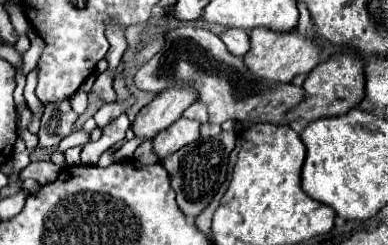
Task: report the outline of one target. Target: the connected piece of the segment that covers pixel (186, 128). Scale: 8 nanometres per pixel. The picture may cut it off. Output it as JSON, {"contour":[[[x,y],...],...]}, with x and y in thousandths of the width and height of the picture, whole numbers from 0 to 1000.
{"contour":[[[464,478],[454,502],[443,502],[443,518],[423,527],[392,567],[392,616],[418,657],[423,641],[454,624],[474,592],[505,576],[510,559],[515,559],[515,502]]]}

